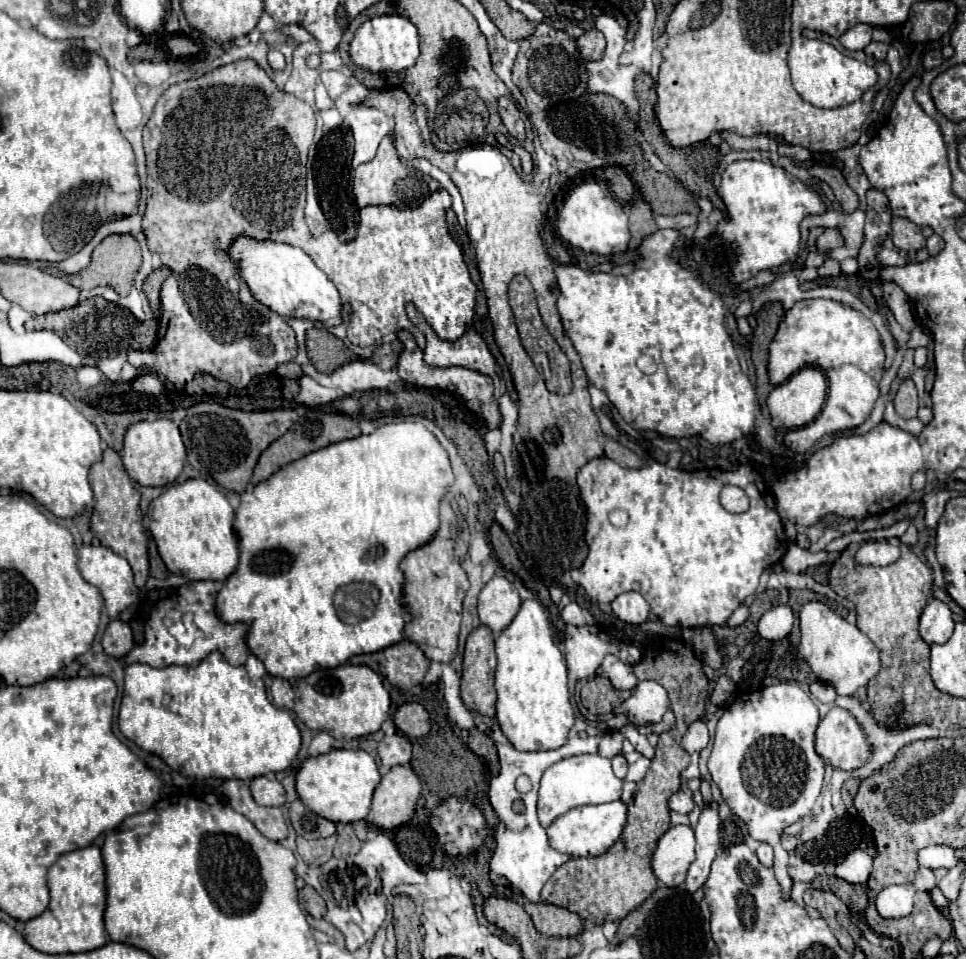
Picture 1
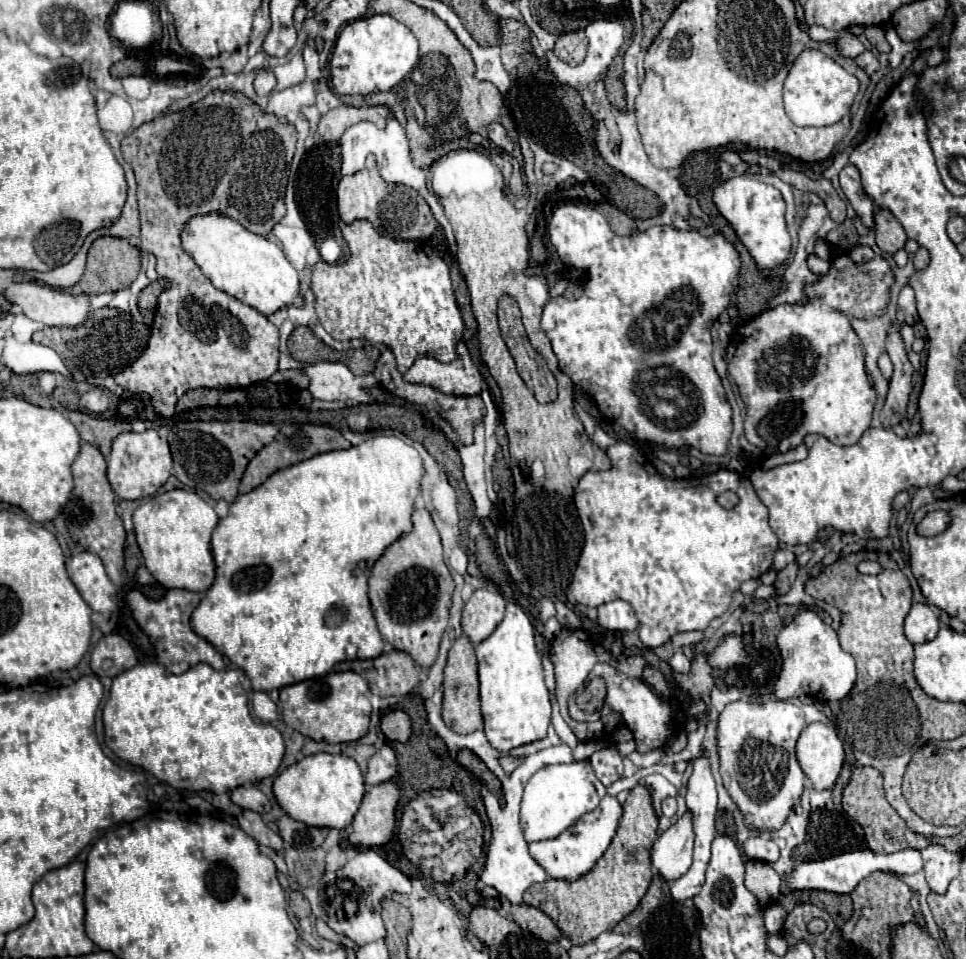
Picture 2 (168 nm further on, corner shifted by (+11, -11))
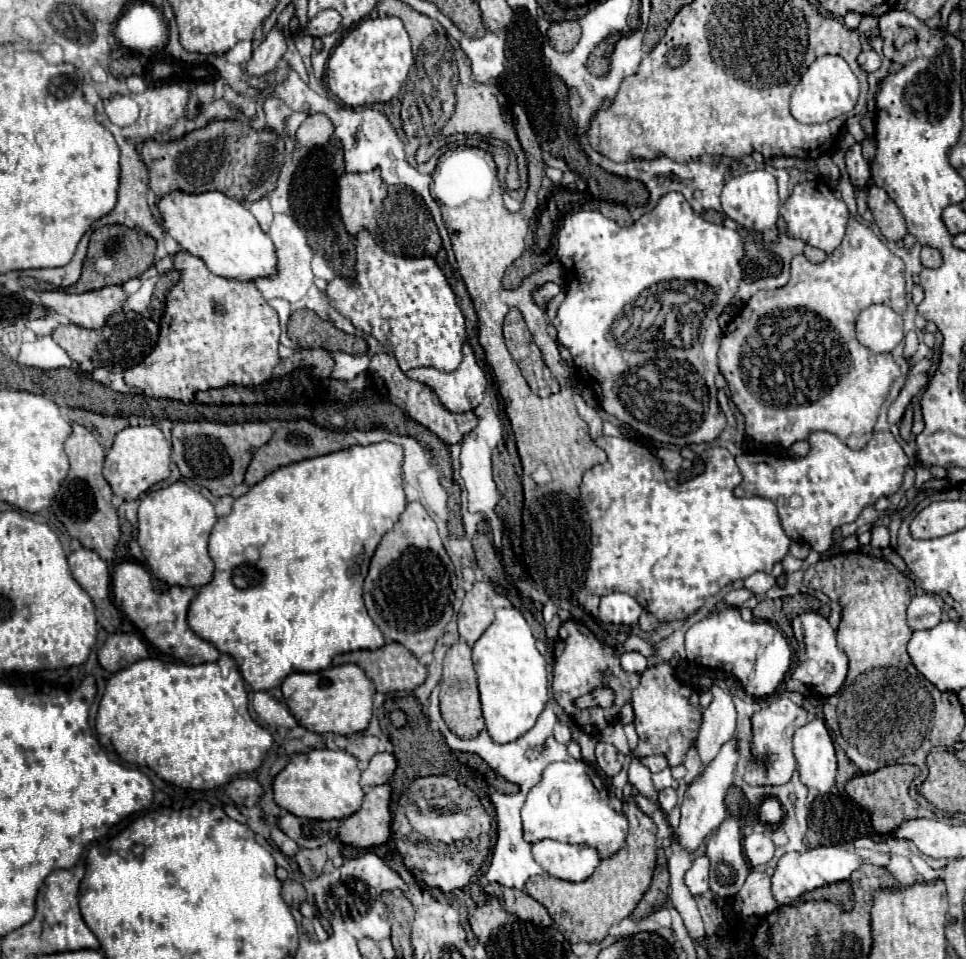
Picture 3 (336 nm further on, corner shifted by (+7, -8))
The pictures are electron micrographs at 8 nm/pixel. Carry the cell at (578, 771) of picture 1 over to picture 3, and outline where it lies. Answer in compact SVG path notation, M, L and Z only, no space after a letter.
M583 760L571 764L553 762L543 770L541 780L529 790L521 810L525 840L531 844L545 838L569 844L589 844L599 850L601 858L611 856L623 846L627 818L607 804L607 794L593 784L591 770L593 768Z

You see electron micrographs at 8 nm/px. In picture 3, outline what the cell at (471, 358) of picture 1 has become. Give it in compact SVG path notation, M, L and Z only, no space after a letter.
M463 344L463 360L455 372L441 372L435 368L413 368L407 372L409 378L427 384L451 412L469 412L483 400L487 378L477 366L473 350Z

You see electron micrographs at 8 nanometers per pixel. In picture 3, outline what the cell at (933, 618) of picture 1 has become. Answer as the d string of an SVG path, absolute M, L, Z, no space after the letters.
M931 594L915 596L907 608L907 624L913 632L935 628L941 622L941 616L943 610L939 608L939 604Z

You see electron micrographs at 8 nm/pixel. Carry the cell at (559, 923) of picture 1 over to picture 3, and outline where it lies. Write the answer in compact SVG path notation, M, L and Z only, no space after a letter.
M492 882L487 885L487 893L496 895L504 905L504 909L511 913L517 914L521 920L533 922L537 926L551 926L553 920L547 912L547 908L543 904L539 904L535 898L531 898L525 892L519 892L514 888L507 888L497 882Z

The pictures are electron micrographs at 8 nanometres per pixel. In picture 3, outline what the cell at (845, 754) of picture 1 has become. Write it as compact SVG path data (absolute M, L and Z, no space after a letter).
M821 718L807 722L795 732L793 752L803 784L827 794L835 786L837 756L831 734Z

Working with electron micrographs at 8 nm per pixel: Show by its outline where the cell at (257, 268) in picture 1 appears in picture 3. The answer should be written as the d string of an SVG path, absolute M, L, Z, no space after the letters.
M171 192L157 204L167 234L189 254L201 258L207 268L227 280L249 282L277 274L277 252L271 238L261 230L255 216L237 200L221 192L183 194Z

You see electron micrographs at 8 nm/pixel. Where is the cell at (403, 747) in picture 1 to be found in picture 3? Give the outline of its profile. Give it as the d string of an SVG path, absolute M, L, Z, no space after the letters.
M389 752L375 754L369 762L369 768L361 776L361 786L385 784L393 776L395 768L397 768L397 760L393 754L389 754Z

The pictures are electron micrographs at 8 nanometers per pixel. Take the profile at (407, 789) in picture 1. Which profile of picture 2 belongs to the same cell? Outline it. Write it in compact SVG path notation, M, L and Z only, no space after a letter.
M393 783L371 787L351 823L349 841L355 847L379 847L393 837L399 789Z

